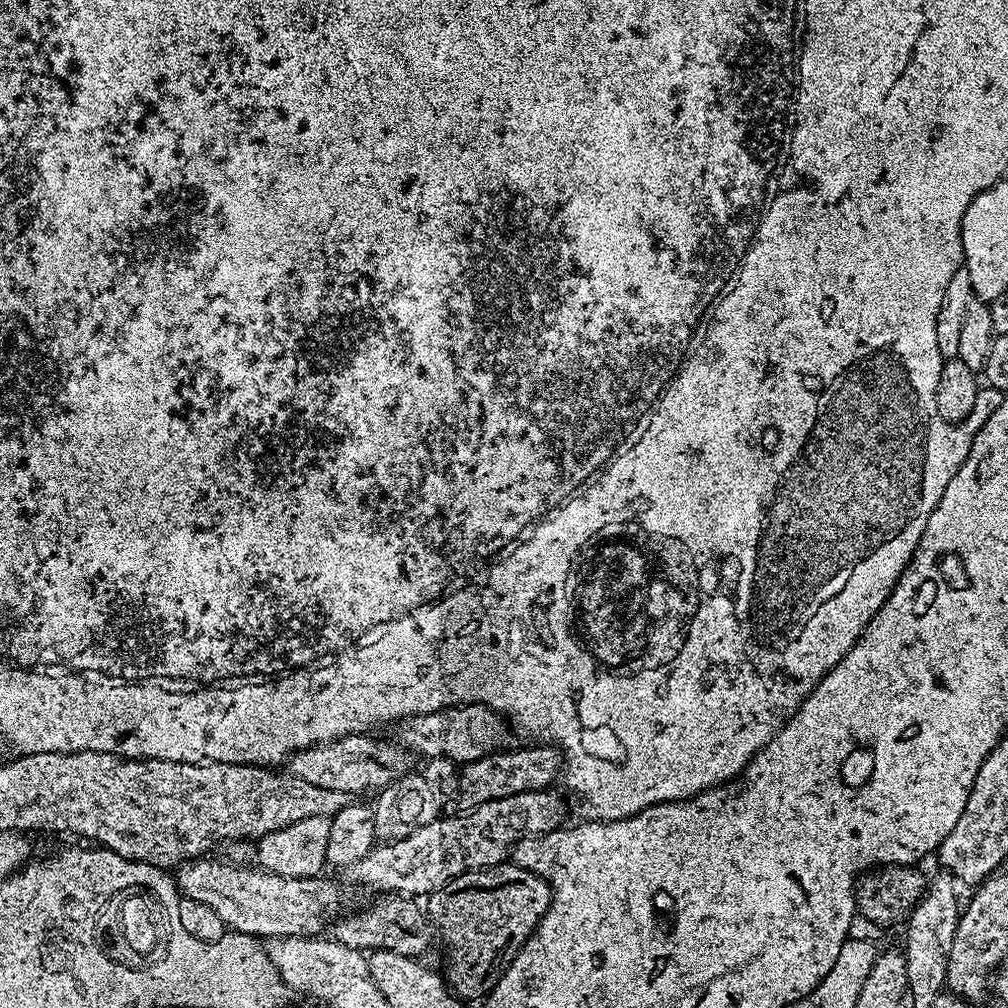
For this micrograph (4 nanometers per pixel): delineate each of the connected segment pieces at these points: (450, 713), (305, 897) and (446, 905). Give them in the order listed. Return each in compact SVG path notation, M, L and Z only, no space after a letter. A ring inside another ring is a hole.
M458 704L450 708L439 708L437 712L427 712L425 716L409 716L399 721L399 743L413 753L424 756L445 756L457 760L463 766L474 762L490 752L498 752L509 747L508 728L505 717L484 704Z
M218 858L190 860L174 872L181 897L211 906L218 918L222 918L225 929L257 938L319 937L325 931L324 920L339 917L344 904L343 890L334 881L324 879L320 876L279 876L259 866L239 868L223 864Z
M511 862L464 872L446 886L431 893L426 900L426 915L438 933L438 940L444 943L442 972L448 987L465 1002L476 999L479 1001L487 996L498 978L502 978L510 962L514 962L520 947L530 939L551 901L552 888L540 875Z

